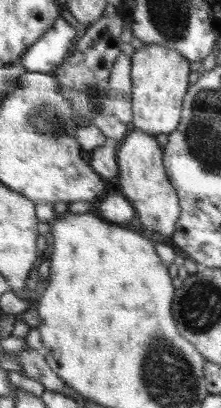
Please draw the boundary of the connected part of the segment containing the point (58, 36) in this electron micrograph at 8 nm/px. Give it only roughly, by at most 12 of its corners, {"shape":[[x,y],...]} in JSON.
{"shape":[[60,17],[18,64],[54,72],[67,59],[76,29]]}

